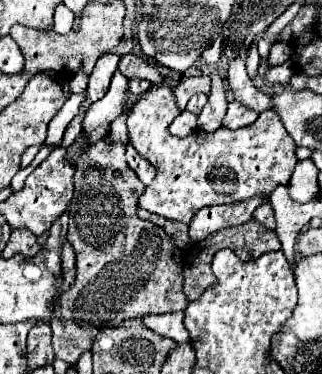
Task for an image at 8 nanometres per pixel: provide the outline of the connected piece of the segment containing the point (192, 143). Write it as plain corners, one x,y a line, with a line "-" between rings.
167,84
151,86
127,110
129,144
157,170
155,180
145,186
139,198
139,208
189,224
195,212
205,206
249,200
257,192
267,198
277,186
289,182
297,164
295,142
275,112
261,112
251,128
229,130
221,126
213,134
197,130
187,138
169,134
169,124
177,114
175,88

